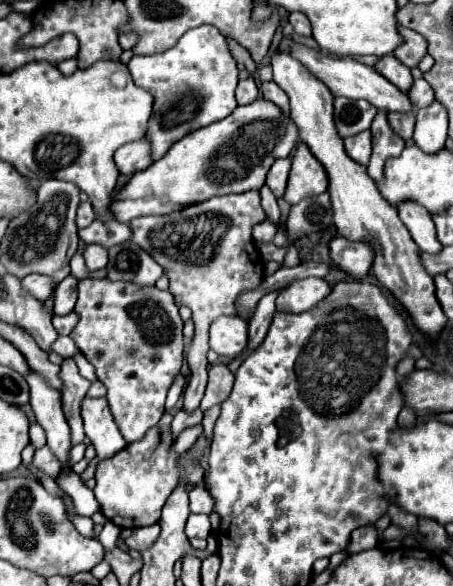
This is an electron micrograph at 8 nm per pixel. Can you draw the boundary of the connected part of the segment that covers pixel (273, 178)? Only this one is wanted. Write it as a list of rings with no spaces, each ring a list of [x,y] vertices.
[[[291,157],[287,159],[277,159],[269,173],[267,173],[267,187],[275,193],[275,197],[283,197],[285,187],[287,187],[287,175],[291,169]]]

